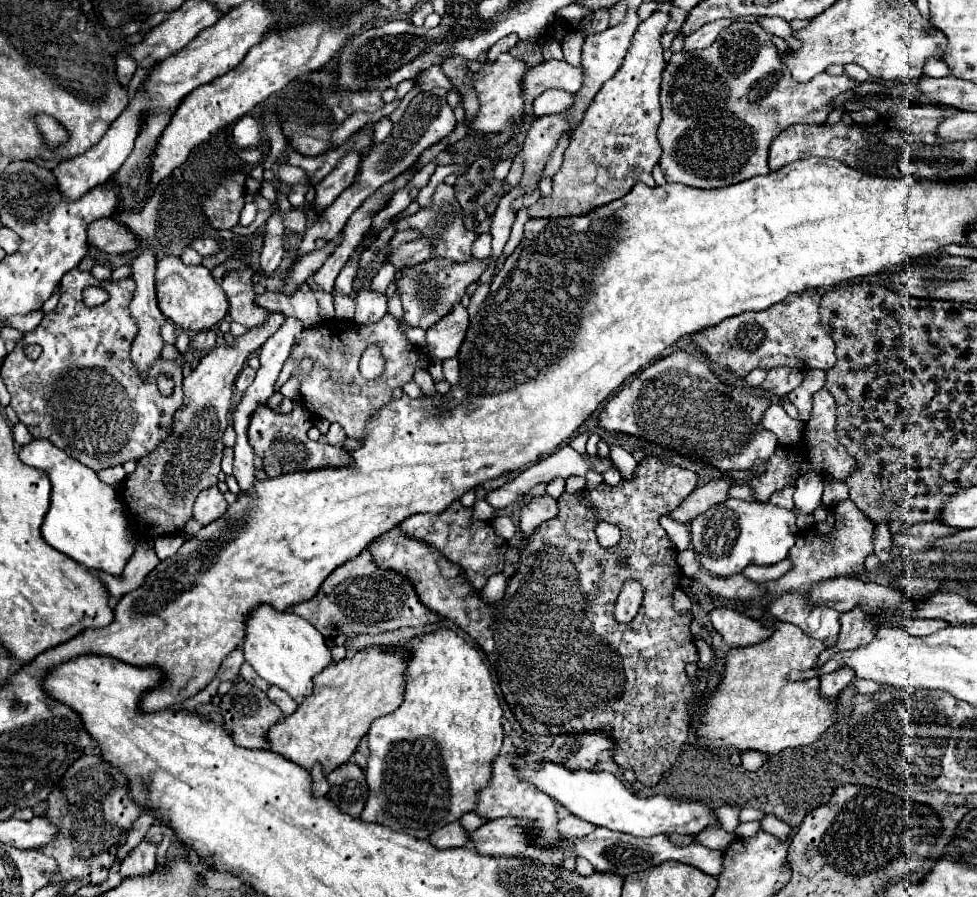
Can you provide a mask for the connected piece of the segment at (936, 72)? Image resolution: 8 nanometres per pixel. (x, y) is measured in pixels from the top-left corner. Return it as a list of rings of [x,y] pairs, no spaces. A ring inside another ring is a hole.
[[[930,56],[924,65],[923,74],[933,78],[941,78],[944,75],[951,75],[951,71],[947,70],[947,65],[942,60]]]

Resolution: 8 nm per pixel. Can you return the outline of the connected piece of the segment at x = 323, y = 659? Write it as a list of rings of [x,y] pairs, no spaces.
[[[267,604],[259,606],[249,614],[243,652],[245,660],[263,680],[267,680],[271,686],[285,690],[295,700],[311,696],[311,678],[333,662],[331,650],[321,632],[317,632],[305,618],[289,612],[275,612]]]

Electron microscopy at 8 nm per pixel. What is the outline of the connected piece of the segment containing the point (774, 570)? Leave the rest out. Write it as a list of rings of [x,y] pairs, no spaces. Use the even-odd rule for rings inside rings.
[[[785,558],[785,560],[781,560],[779,564],[775,564],[775,566],[765,566],[765,568],[757,568],[757,566],[749,566],[745,572],[743,572],[743,576],[747,576],[749,580],[753,580],[753,582],[769,582],[769,580],[777,580],[779,576],[783,576],[785,572],[789,572],[793,568],[793,562],[789,560],[789,558]]]

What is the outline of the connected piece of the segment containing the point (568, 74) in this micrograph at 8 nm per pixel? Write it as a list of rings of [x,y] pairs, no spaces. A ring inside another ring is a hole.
[[[549,60],[539,66],[533,66],[525,72],[521,94],[525,100],[525,114],[534,116],[533,100],[547,88],[565,88],[567,92],[577,92],[583,82],[583,70],[567,64],[565,60]]]

